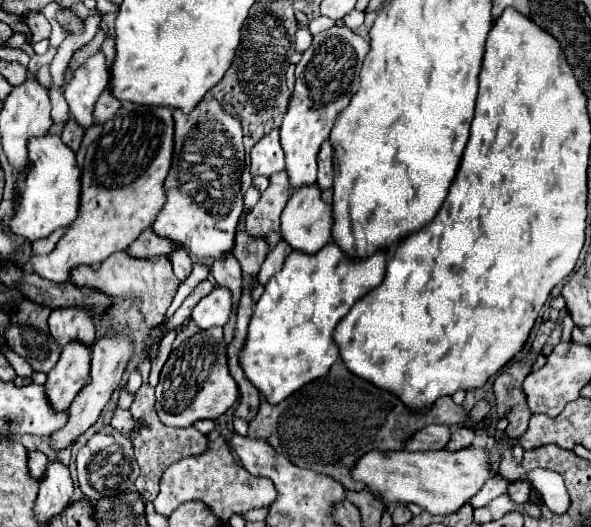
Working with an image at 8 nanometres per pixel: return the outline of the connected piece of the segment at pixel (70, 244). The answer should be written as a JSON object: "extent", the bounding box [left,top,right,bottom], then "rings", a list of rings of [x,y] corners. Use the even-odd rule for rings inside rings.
{"extent":[29,102,173,282],"rings":[[[131,102],[121,104],[119,112],[103,124],[101,134],[87,146],[85,152],[85,164],[83,164],[83,176],[81,176],[81,198],[79,198],[79,216],[75,218],[75,224],[71,224],[63,238],[57,242],[53,252],[45,256],[31,254],[29,262],[33,266],[33,272],[41,278],[47,278],[51,282],[67,282],[73,268],[83,264],[95,264],[103,262],[107,256],[115,254],[117,250],[127,250],[137,236],[149,228],[159,214],[159,208],[165,202],[165,190],[163,180],[169,172],[173,154],[173,118],[171,108],[153,108],[153,106],[137,106]]]}

